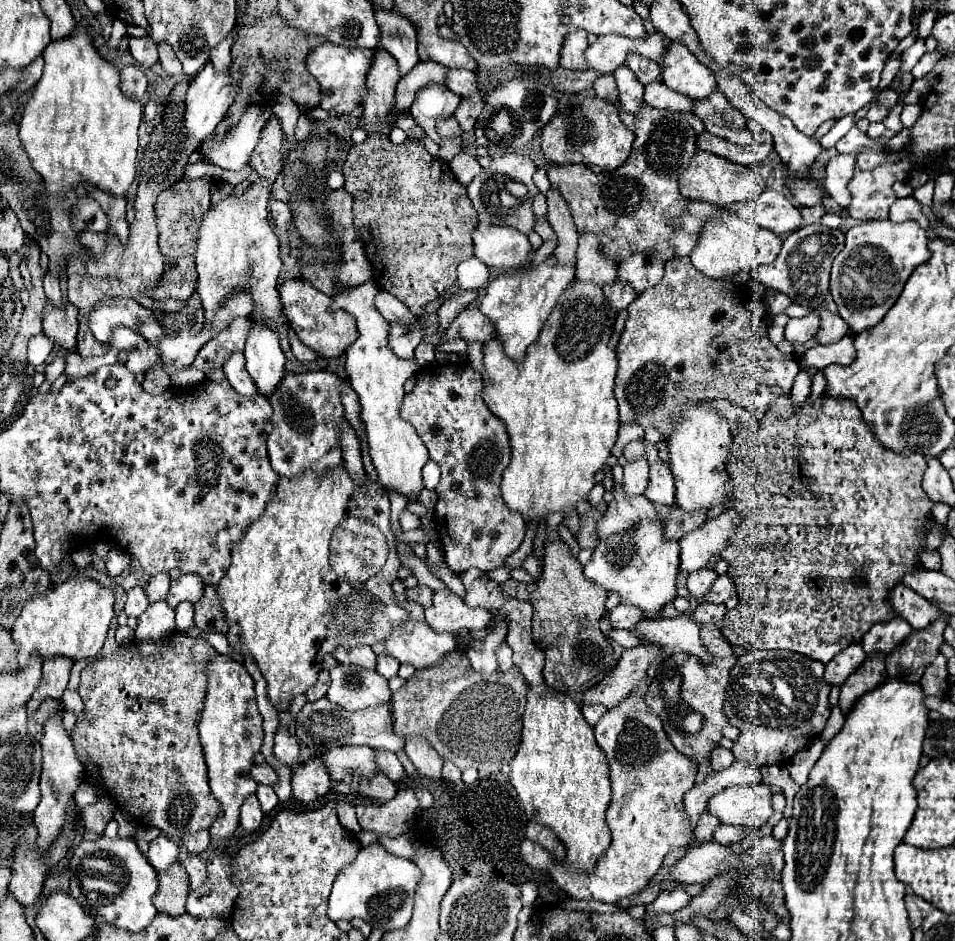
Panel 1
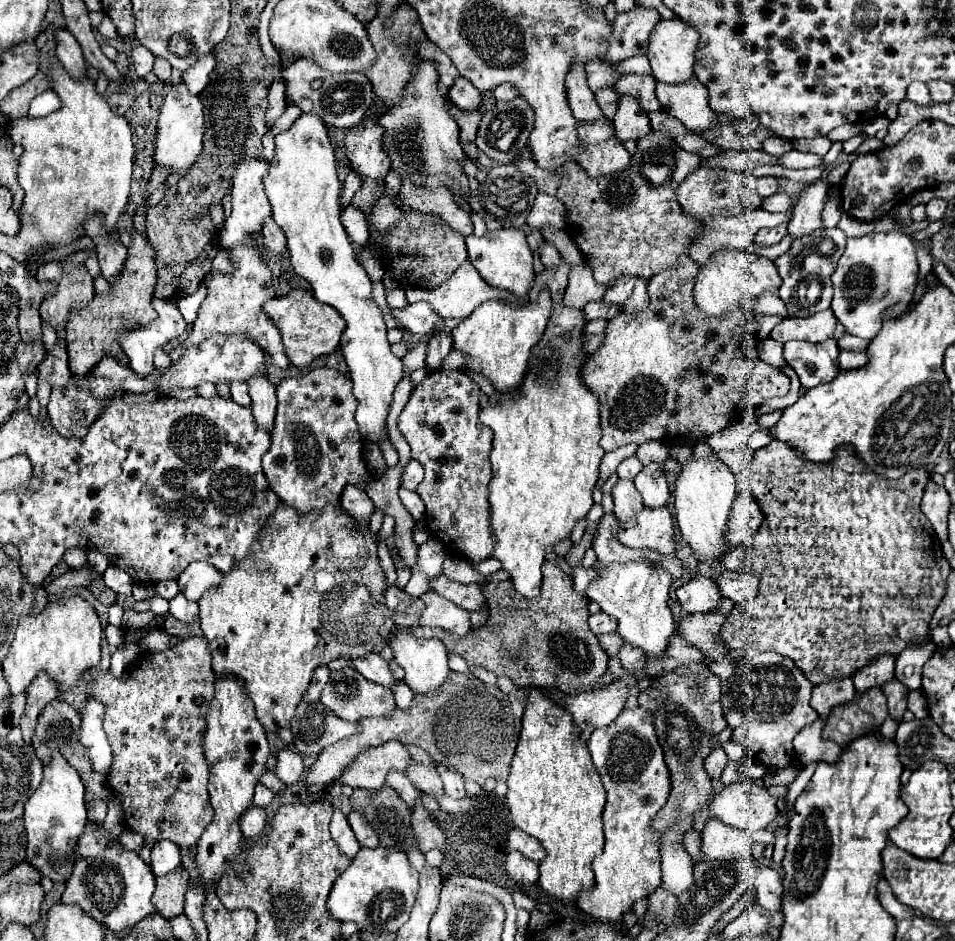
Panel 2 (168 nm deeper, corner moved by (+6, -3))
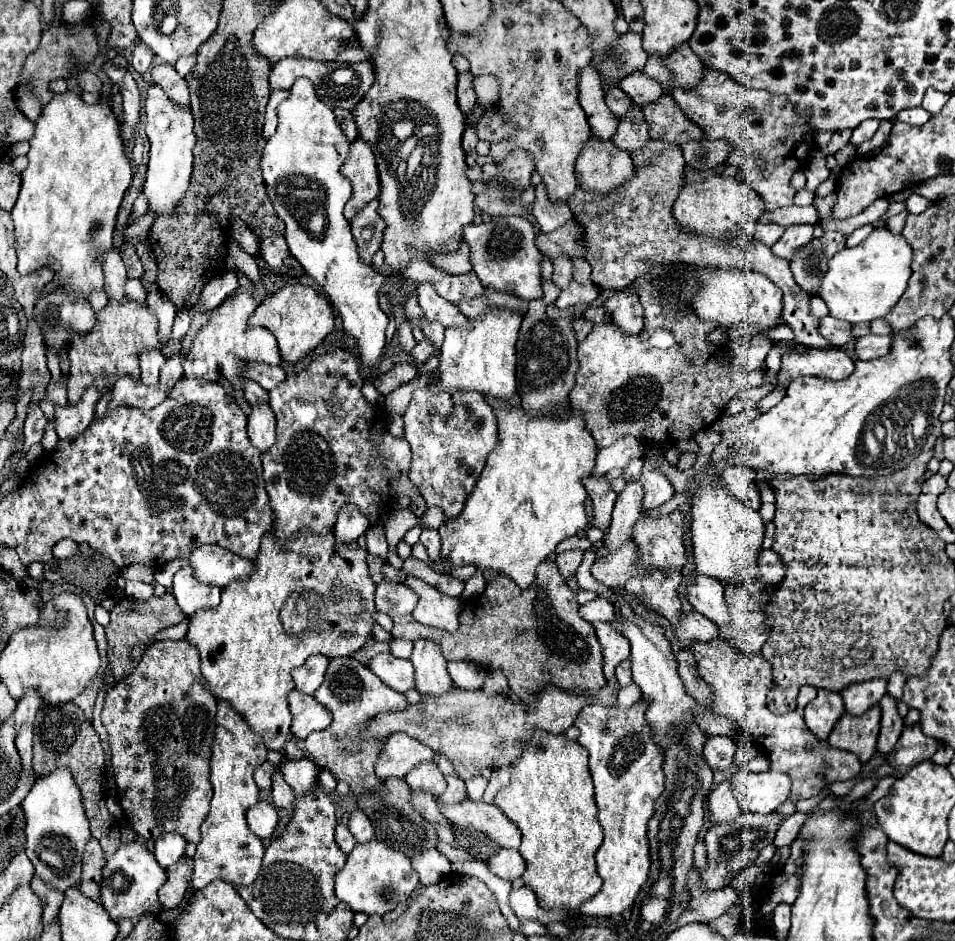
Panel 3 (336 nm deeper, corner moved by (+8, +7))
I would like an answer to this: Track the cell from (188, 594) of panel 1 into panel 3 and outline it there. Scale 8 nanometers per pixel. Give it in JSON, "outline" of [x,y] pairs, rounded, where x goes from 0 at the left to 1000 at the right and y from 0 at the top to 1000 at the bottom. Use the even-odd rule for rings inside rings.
{"outline":[[[216,578],[201,587],[199,599],[212,618],[222,618],[230,625],[245,616],[255,616],[266,608],[266,597],[243,589],[228,578]]]}

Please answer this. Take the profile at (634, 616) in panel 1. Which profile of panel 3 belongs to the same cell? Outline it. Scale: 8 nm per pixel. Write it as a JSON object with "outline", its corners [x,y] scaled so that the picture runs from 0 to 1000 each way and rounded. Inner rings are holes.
{"outline":[[[624,635],[612,644],[607,644],[607,655],[616,661],[639,661],[643,659],[643,644],[635,635]]]}

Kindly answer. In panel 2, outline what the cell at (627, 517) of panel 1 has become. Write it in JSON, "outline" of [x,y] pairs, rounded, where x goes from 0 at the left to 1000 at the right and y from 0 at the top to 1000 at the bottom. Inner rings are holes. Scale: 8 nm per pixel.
{"outline":[[[674,540],[658,555],[649,555],[643,572],[658,582],[681,582],[691,589],[706,589],[704,548],[697,540]]]}

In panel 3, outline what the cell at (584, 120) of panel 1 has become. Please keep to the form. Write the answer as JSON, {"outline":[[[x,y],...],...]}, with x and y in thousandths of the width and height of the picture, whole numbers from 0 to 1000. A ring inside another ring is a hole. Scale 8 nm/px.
{"outline":[[[618,147],[603,170],[603,185],[607,200],[624,206],[639,206],[651,200],[664,187],[664,174],[658,162],[645,157],[641,151]]]}

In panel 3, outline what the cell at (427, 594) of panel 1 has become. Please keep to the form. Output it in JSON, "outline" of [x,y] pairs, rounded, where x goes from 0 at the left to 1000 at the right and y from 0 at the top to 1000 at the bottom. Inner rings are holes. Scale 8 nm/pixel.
{"outline":[[[406,616],[406,618],[396,621],[392,640],[398,650],[413,657],[413,655],[429,652],[434,648],[436,631],[431,631],[431,627],[427,627],[423,621]]]}

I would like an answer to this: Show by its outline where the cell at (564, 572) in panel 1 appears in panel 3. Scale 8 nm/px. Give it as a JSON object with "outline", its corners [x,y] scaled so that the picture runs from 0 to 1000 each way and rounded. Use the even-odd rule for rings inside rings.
{"outline":[[[572,595],[563,601],[563,612],[553,627],[545,627],[538,618],[534,618],[532,612],[521,612],[517,618],[509,623],[507,631],[496,633],[490,640],[490,646],[482,650],[480,661],[482,667],[477,672],[465,672],[436,661],[429,652],[415,655],[410,678],[421,678],[421,680],[450,678],[463,689],[467,701],[492,701],[505,708],[507,712],[526,712],[528,718],[532,721],[534,733],[547,746],[553,746],[553,750],[561,746],[561,738],[568,735],[570,729],[574,727],[591,735],[607,735],[607,738],[622,738],[635,727],[635,721],[630,716],[630,689],[626,684],[622,665],[607,657],[603,631],[595,625],[593,616],[586,612],[580,597]]]}

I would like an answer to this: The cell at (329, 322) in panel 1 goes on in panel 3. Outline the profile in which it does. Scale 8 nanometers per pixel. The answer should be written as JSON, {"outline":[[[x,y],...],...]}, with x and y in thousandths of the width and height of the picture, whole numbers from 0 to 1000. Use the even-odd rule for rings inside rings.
{"outline":[[[304,302],[283,312],[262,336],[260,346],[274,346],[283,351],[293,368],[293,378],[297,385],[314,385],[323,374],[327,374],[350,349],[350,334],[346,321],[325,304]]]}

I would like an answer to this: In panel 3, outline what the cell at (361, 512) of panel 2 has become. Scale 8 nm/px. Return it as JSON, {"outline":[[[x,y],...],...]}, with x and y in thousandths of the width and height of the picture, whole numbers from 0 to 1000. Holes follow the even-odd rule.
{"outline":[[[360,538],[360,542],[356,542],[354,546],[348,567],[350,567],[352,578],[358,580],[358,578],[371,576],[385,561],[387,561],[387,555],[377,546],[377,542],[373,542],[373,538]]]}

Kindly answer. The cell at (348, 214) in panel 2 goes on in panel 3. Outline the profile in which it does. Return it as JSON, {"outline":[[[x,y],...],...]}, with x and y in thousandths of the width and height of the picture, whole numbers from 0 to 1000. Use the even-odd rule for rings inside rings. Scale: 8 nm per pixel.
{"outline":[[[373,149],[362,174],[358,176],[358,183],[369,193],[369,210],[360,221],[360,232],[366,236],[387,213],[398,206],[398,191],[394,189],[394,172],[390,168],[390,159],[385,159],[381,151]]]}

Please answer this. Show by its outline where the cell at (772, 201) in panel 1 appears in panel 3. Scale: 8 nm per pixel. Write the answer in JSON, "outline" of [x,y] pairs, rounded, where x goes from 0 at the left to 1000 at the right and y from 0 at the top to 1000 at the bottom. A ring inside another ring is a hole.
{"outline":[[[794,238],[792,240],[792,255],[800,257],[802,261],[808,261],[810,257],[815,257],[821,249],[821,242],[819,240],[813,240],[813,238]]]}

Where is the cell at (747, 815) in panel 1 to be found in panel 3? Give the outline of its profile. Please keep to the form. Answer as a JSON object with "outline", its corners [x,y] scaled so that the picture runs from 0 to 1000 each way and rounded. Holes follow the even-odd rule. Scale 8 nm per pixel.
{"outline":[[[781,816],[766,825],[766,833],[777,861],[792,865],[810,863],[819,852],[823,852],[829,835],[827,825],[821,820],[785,820]]]}

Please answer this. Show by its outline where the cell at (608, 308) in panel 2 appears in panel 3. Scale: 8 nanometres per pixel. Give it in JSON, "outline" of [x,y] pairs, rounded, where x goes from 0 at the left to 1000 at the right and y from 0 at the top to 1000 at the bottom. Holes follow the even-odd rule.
{"outline":[[[616,325],[609,332],[609,338],[622,342],[622,344],[632,344],[635,342],[635,329],[630,325]]]}

